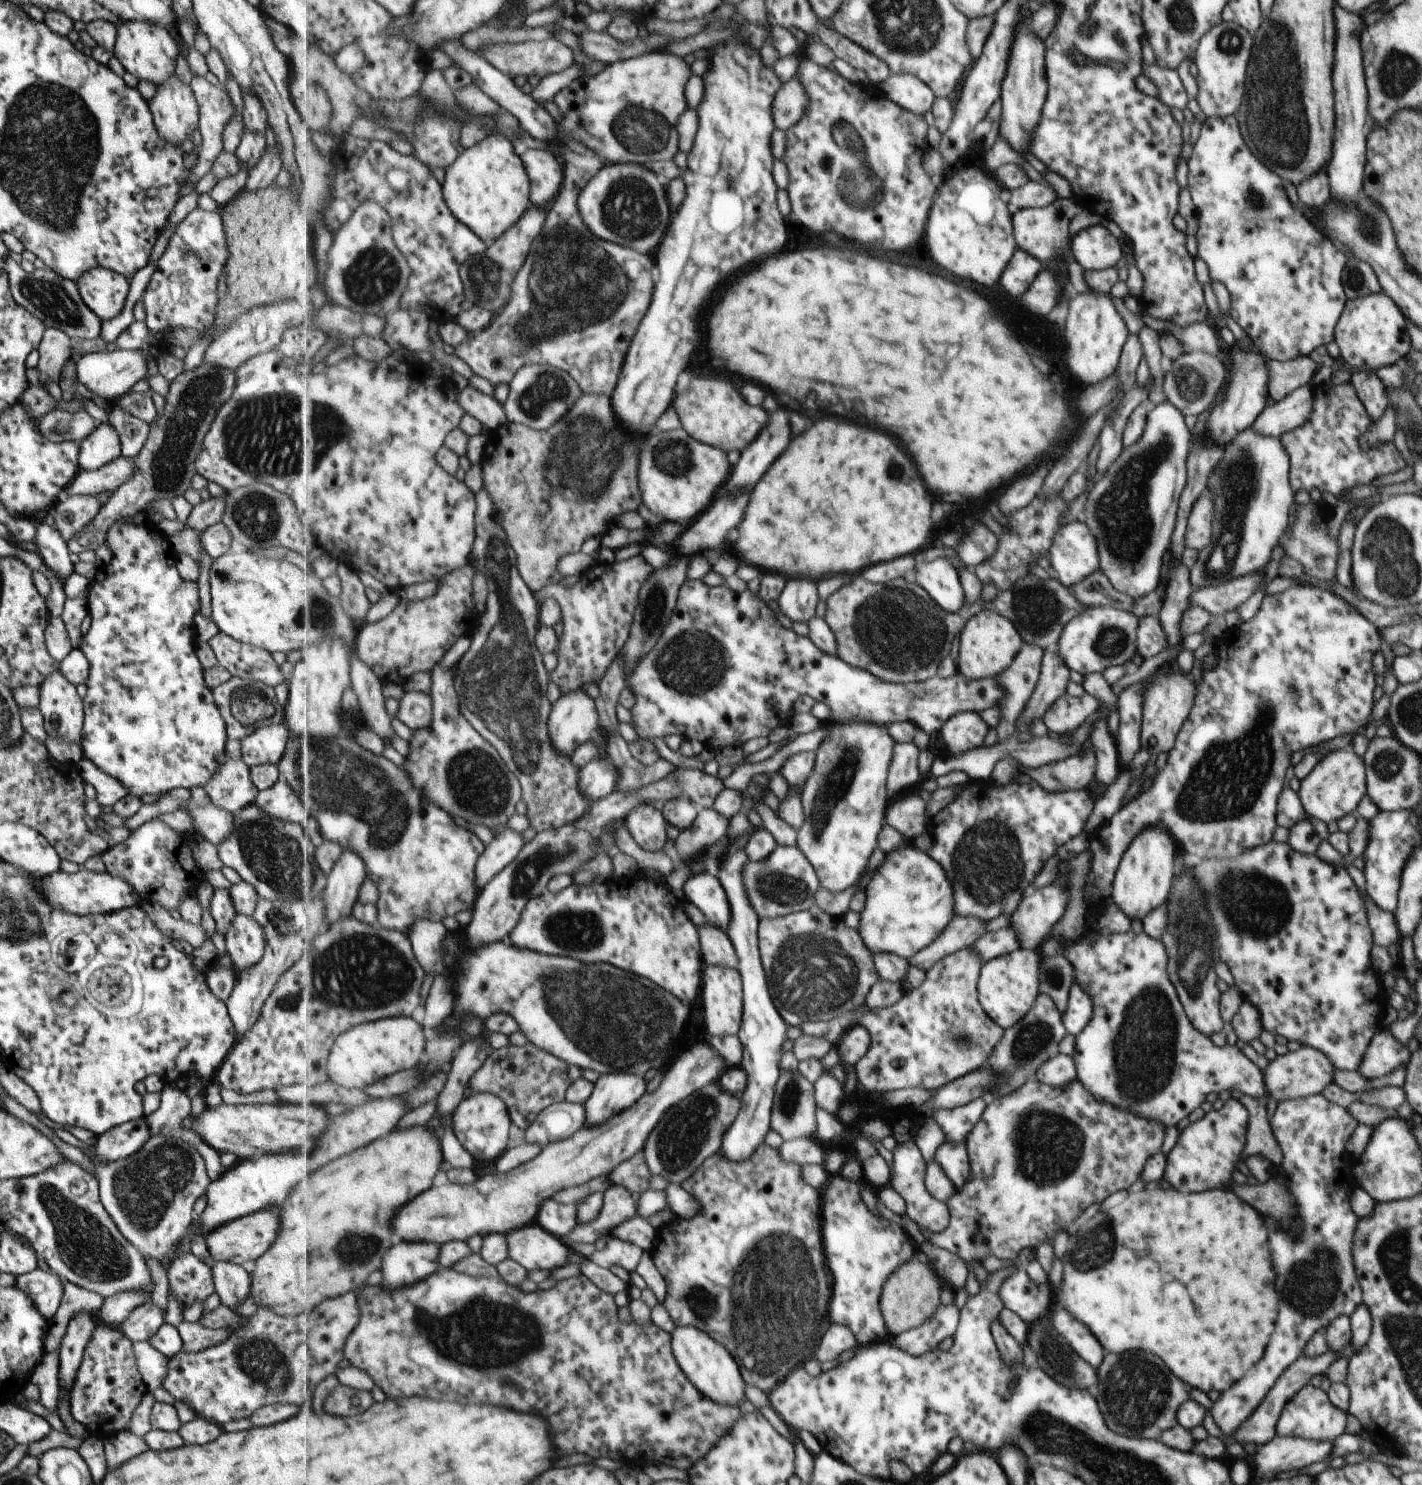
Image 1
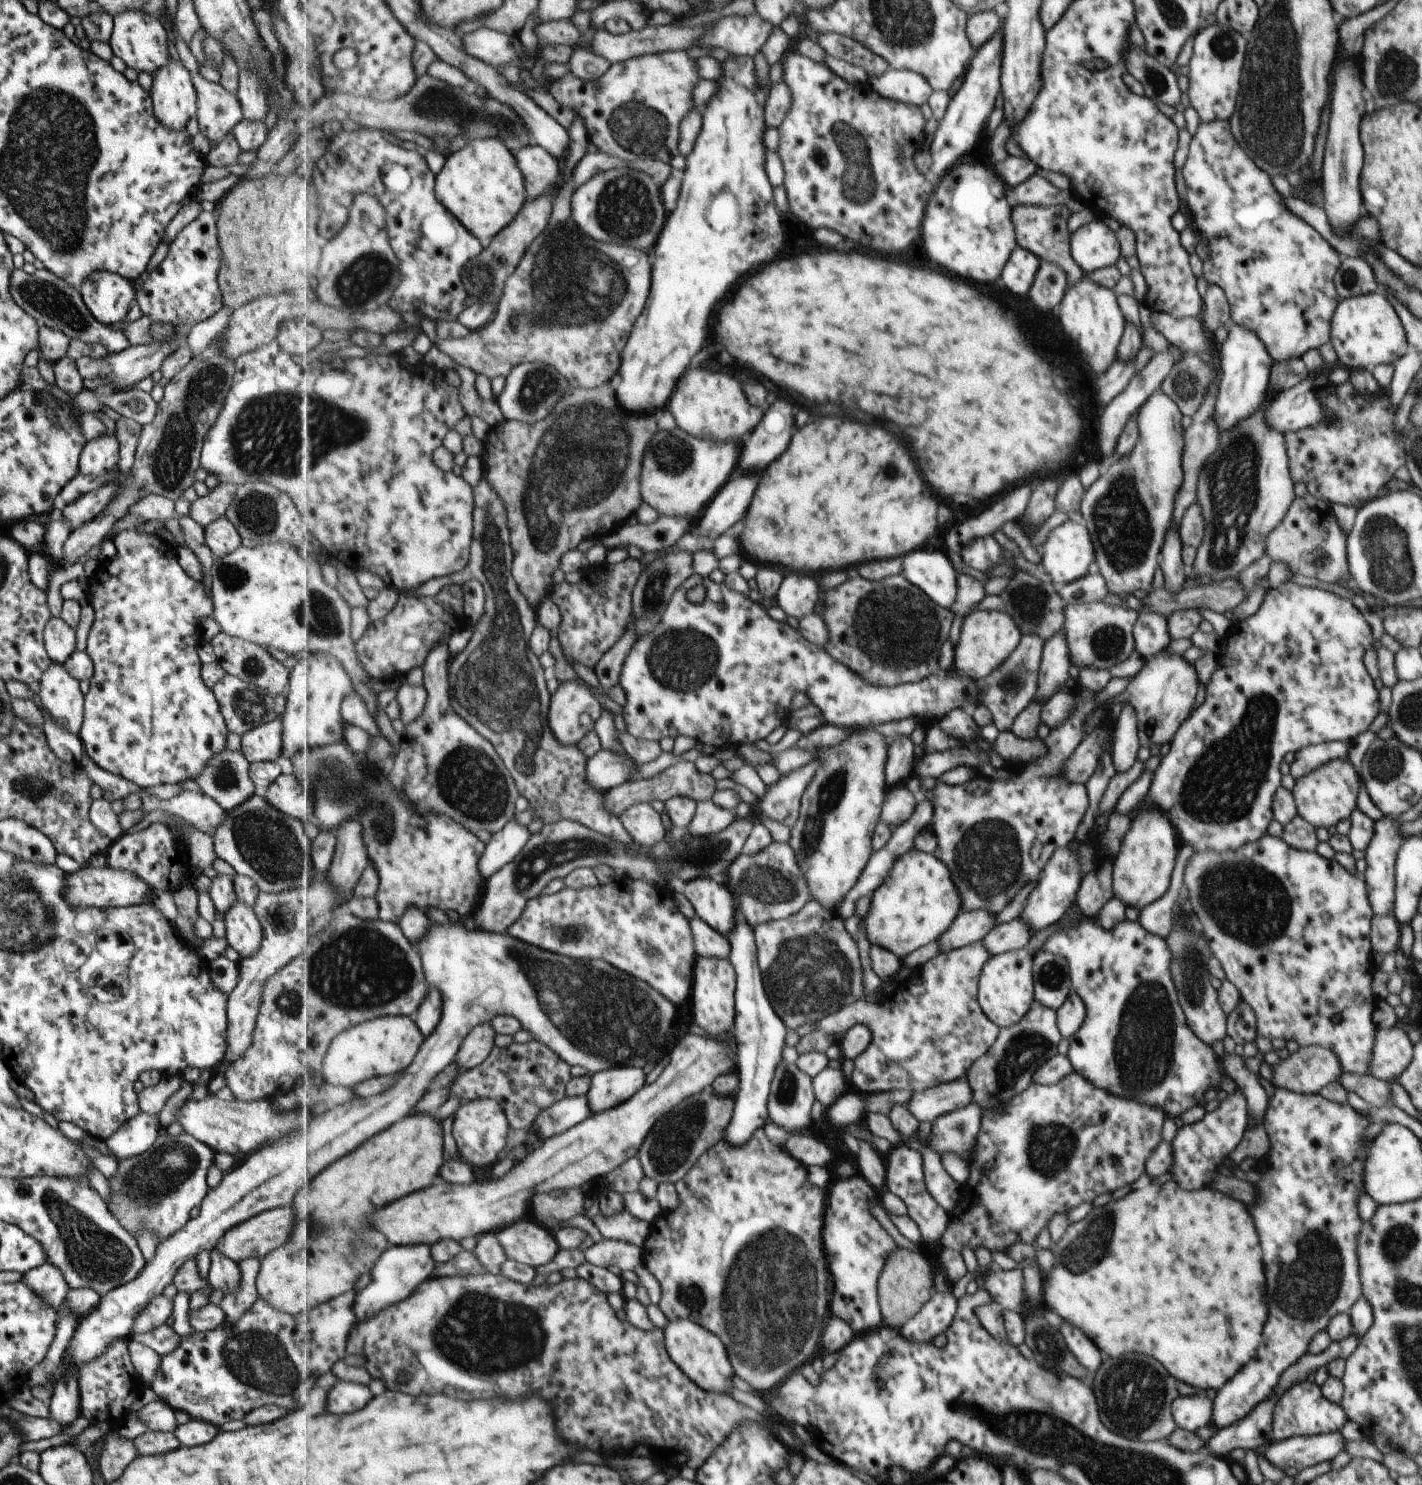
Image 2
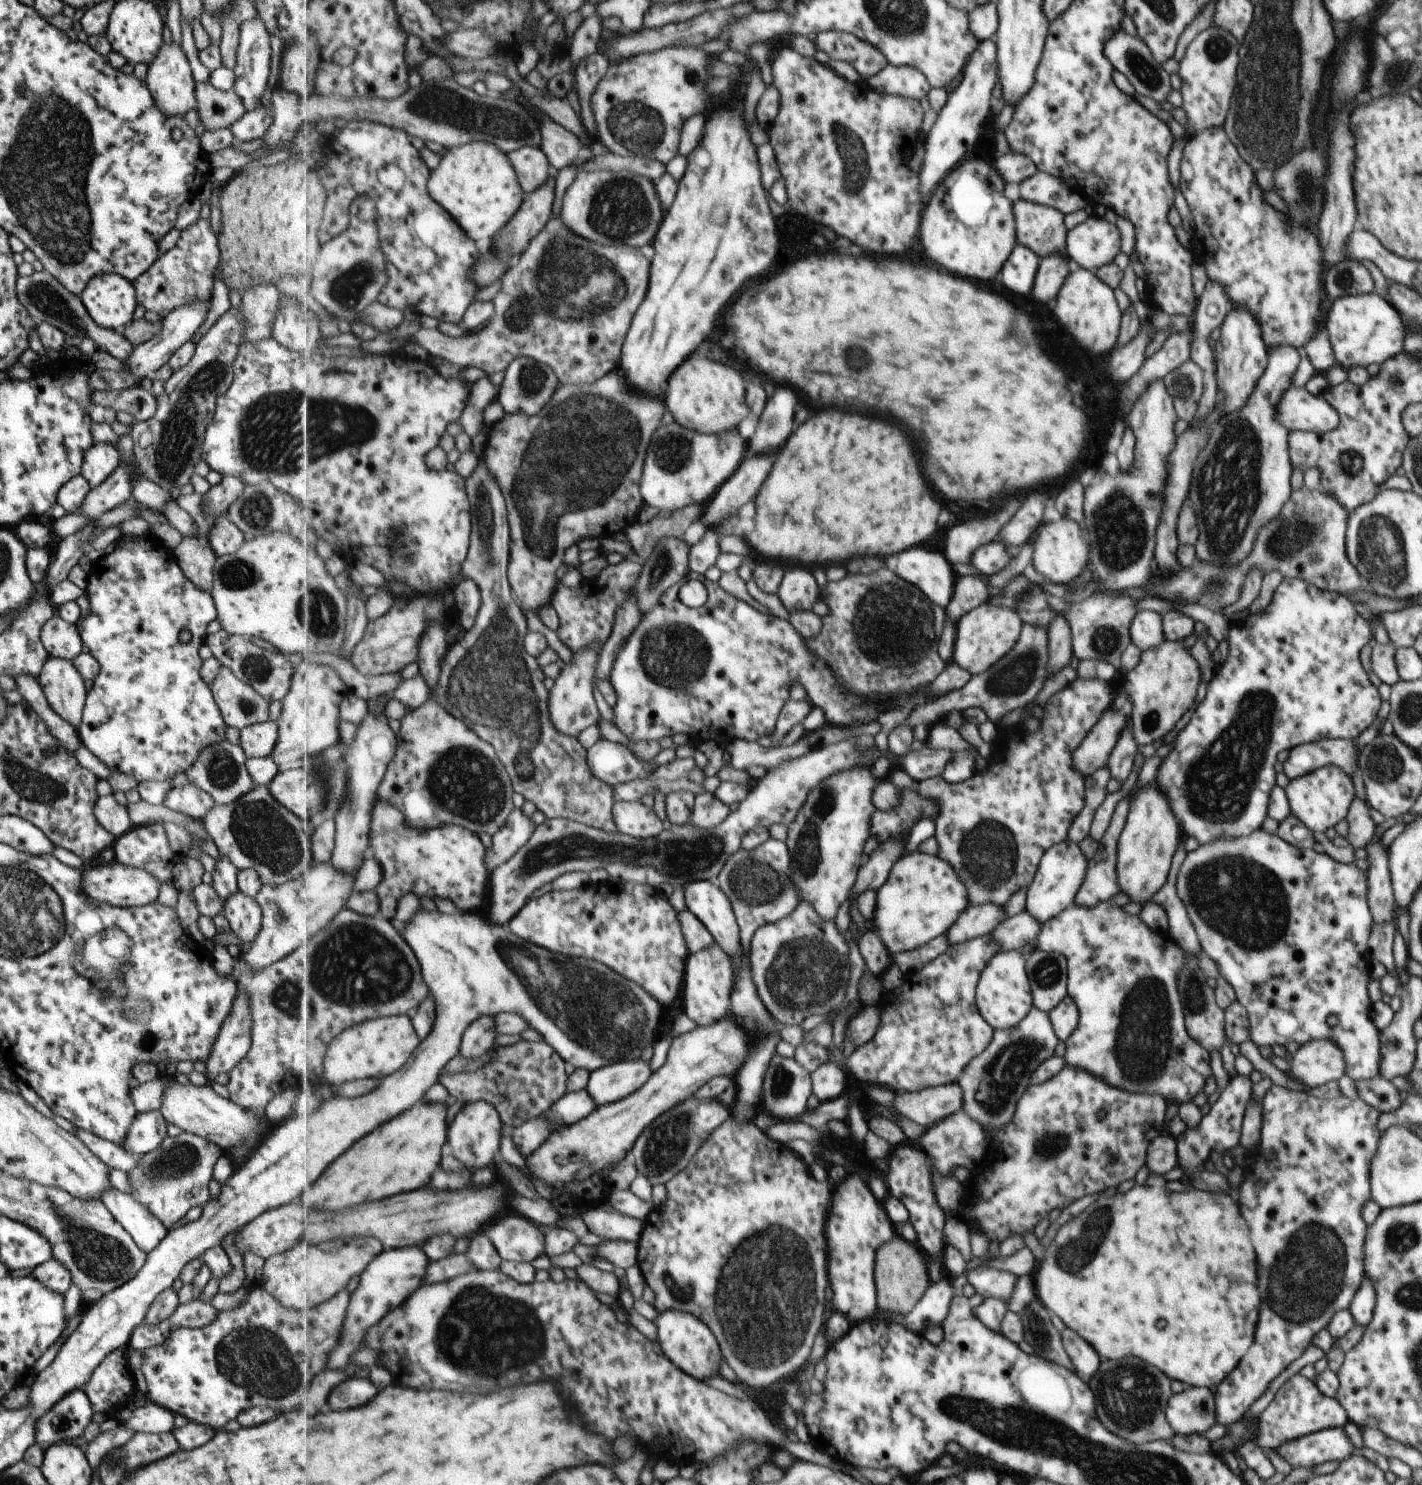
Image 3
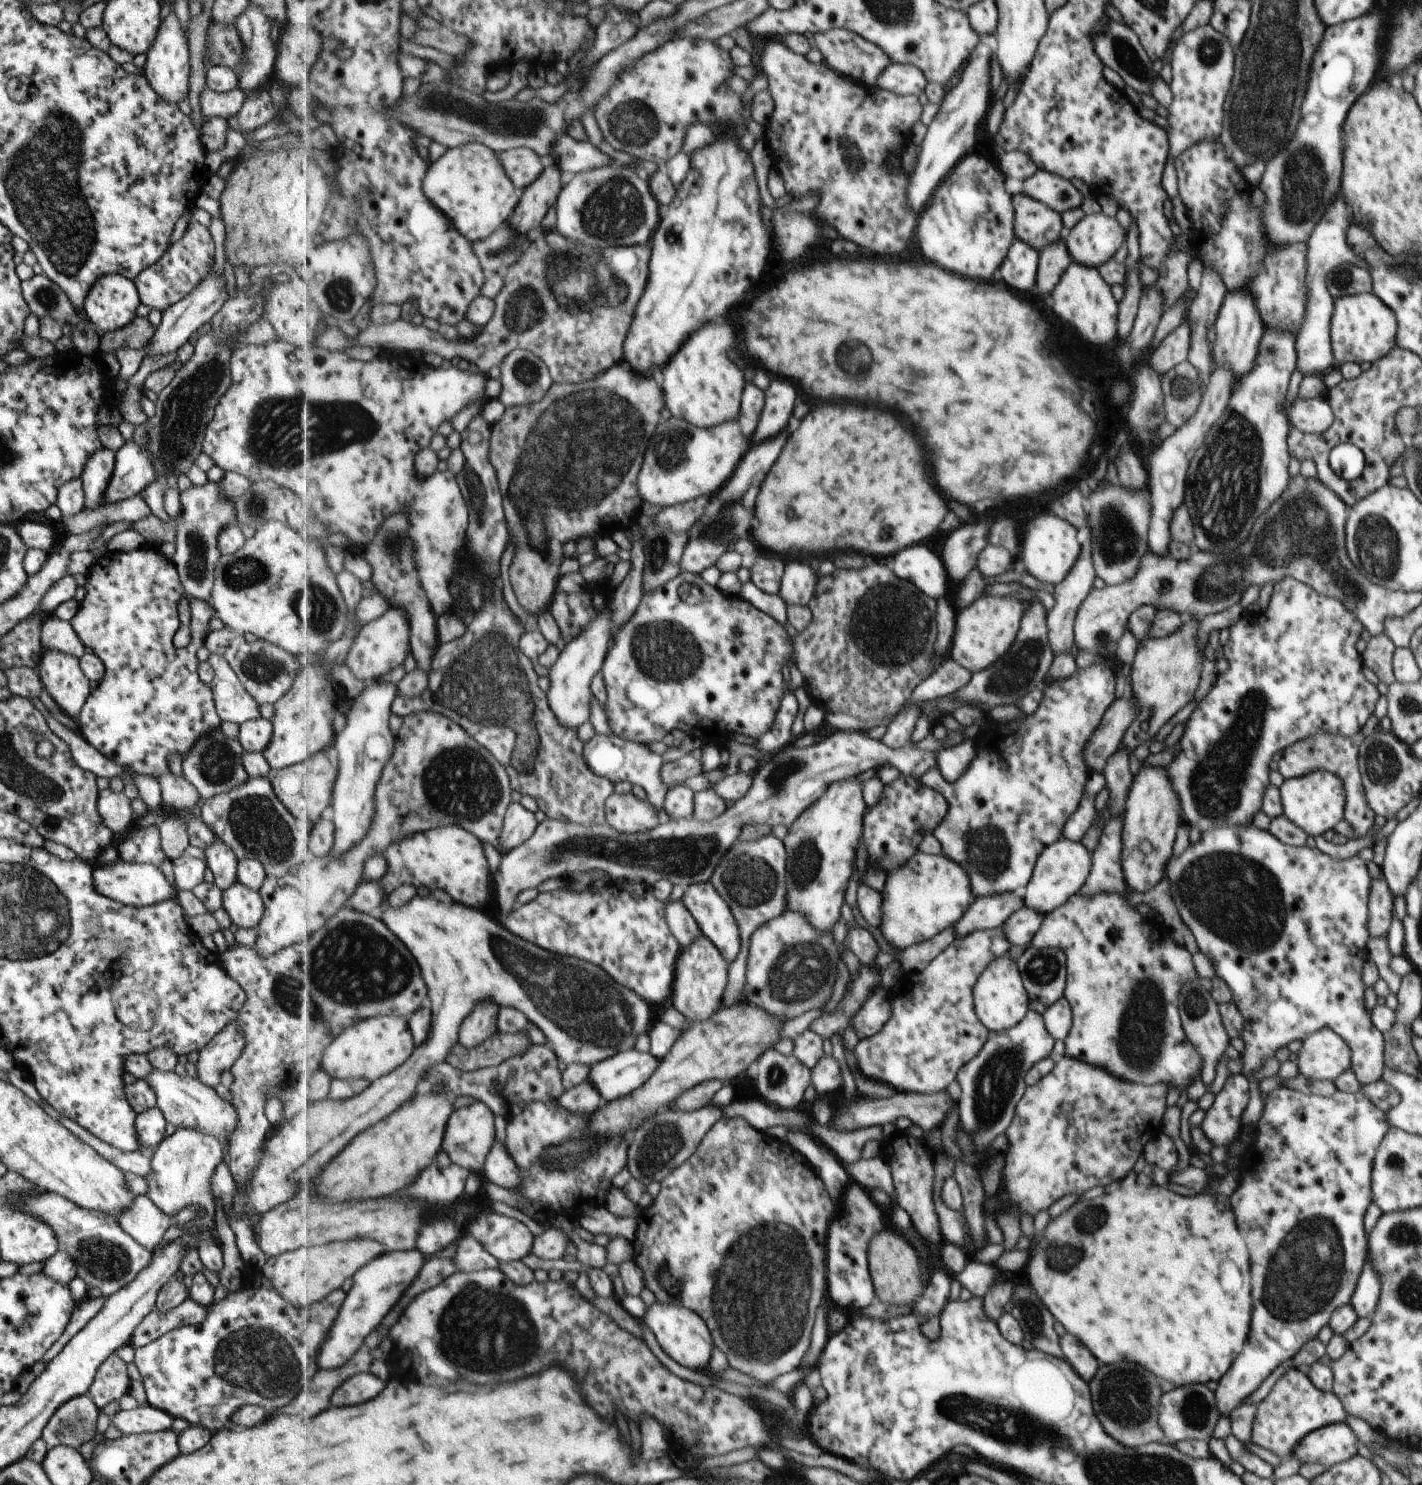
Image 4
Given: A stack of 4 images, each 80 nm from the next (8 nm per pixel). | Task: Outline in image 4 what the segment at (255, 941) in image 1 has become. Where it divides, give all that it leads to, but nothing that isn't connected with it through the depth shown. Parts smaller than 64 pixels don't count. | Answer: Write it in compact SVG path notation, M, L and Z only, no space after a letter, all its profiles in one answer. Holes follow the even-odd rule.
M236 880L221 892L221 906L230 921L239 929L256 928L262 915L262 900L258 891Z

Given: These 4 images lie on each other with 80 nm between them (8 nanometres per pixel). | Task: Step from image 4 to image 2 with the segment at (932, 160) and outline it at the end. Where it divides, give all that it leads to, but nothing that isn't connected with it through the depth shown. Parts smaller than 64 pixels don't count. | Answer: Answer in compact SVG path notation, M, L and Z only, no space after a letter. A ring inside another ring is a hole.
M1001 31L995 32L988 43L984 43L977 48L976 56L971 58L969 68L965 70L963 83L957 93L951 98L945 118L938 122L938 127L933 134L930 145L932 157L931 166L929 166L929 177L932 181L938 182L943 176L948 174L949 168L959 162L961 156L973 146L977 132L981 130L983 122L991 114L993 102L999 94L999 60L1001 60Z

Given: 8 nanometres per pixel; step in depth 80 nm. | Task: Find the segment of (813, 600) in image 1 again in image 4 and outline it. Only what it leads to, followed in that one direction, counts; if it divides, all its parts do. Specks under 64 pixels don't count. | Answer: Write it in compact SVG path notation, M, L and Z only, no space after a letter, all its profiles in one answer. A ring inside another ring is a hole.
M799 558L786 564L780 595L788 605L807 607L816 596L818 584L815 570Z

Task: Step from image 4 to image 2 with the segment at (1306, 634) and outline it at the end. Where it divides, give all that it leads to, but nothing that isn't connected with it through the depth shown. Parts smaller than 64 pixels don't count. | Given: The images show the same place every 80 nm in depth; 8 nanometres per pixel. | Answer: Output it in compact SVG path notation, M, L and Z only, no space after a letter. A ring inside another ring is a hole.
M1289 581L1268 590L1265 593L1263 602L1255 614L1245 618L1243 622L1231 621L1230 627L1219 641L1221 646L1221 654L1216 654L1217 666L1211 674L1211 678L1205 684L1205 696L1203 702L1193 710L1192 715L1188 717L1180 725L1176 731L1176 735L1172 737L1169 743L1169 752L1160 758L1159 765L1152 774L1149 790L1145 794L1145 798L1139 802L1139 806L1135 811L1129 814L1119 814L1112 812L1107 820L1105 832L1097 835L1099 844L1103 846L1105 856L1115 859L1115 854L1119 850L1121 838L1129 828L1131 818L1141 808L1157 808L1159 812L1163 812L1168 817L1169 822L1173 824L1173 828L1177 828L1177 836L1181 836L1181 843L1191 846L1195 852L1203 852L1203 850L1215 850L1215 852L1225 852L1225 850L1237 850L1243 844L1255 842L1257 838L1261 838L1266 834L1267 826L1272 818L1272 801L1279 788L1279 762L1283 760L1283 756L1289 750L1301 750L1305 746L1320 744L1321 742L1348 742L1350 743L1357 735L1367 731L1367 726L1371 724L1371 720L1377 716L1377 692L1373 688L1373 682L1369 678L1369 674L1363 668L1363 654L1365 650L1373 644L1373 636L1369 630L1369 624L1363 620L1363 616L1359 614L1359 610L1355 610L1355 606L1349 599L1336 596L1327 590L1319 588L1305 588L1297 586Z

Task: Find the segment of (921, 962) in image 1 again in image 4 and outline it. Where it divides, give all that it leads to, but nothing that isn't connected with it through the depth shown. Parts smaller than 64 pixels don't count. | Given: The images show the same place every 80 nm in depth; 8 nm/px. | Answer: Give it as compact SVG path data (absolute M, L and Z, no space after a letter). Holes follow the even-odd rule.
M1013 893L974 898L963 918L954 926L956 936L964 937L975 931L1001 928L1007 917L1023 906L1022 898Z

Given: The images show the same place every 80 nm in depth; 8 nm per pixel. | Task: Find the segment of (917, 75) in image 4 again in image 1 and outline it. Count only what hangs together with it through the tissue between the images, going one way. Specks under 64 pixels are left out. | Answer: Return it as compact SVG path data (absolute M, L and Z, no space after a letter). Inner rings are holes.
M892 74L880 88L883 88L897 104L918 115L932 112L937 98L934 90L926 82L912 74Z

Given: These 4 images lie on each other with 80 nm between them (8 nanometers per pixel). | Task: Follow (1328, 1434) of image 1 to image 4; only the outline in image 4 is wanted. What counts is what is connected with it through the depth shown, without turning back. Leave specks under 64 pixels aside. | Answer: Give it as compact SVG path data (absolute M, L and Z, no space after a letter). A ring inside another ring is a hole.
M1289 1368L1274 1383L1270 1392L1258 1402L1250 1430L1250 1442L1276 1454L1282 1460L1292 1456L1293 1447L1313 1430L1343 1422L1341 1400L1332 1391L1322 1391L1296 1368Z

